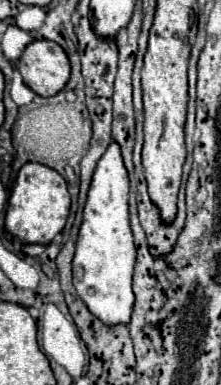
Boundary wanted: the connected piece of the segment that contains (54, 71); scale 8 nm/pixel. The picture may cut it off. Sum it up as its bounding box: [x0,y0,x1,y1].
[16,40,70,96]

